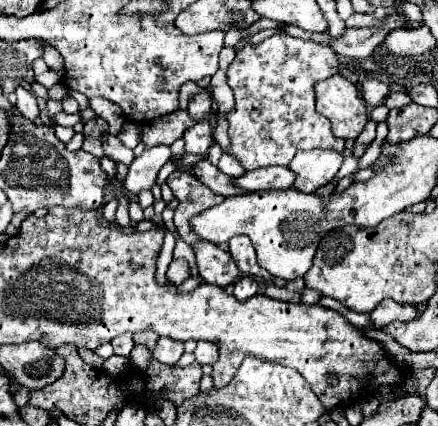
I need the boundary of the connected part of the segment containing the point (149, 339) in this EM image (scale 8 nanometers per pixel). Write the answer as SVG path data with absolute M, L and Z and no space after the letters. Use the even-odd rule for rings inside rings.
M138 331L138 333L134 333L134 343L142 343L148 349L154 349L156 341L158 341L158 335L154 331Z

